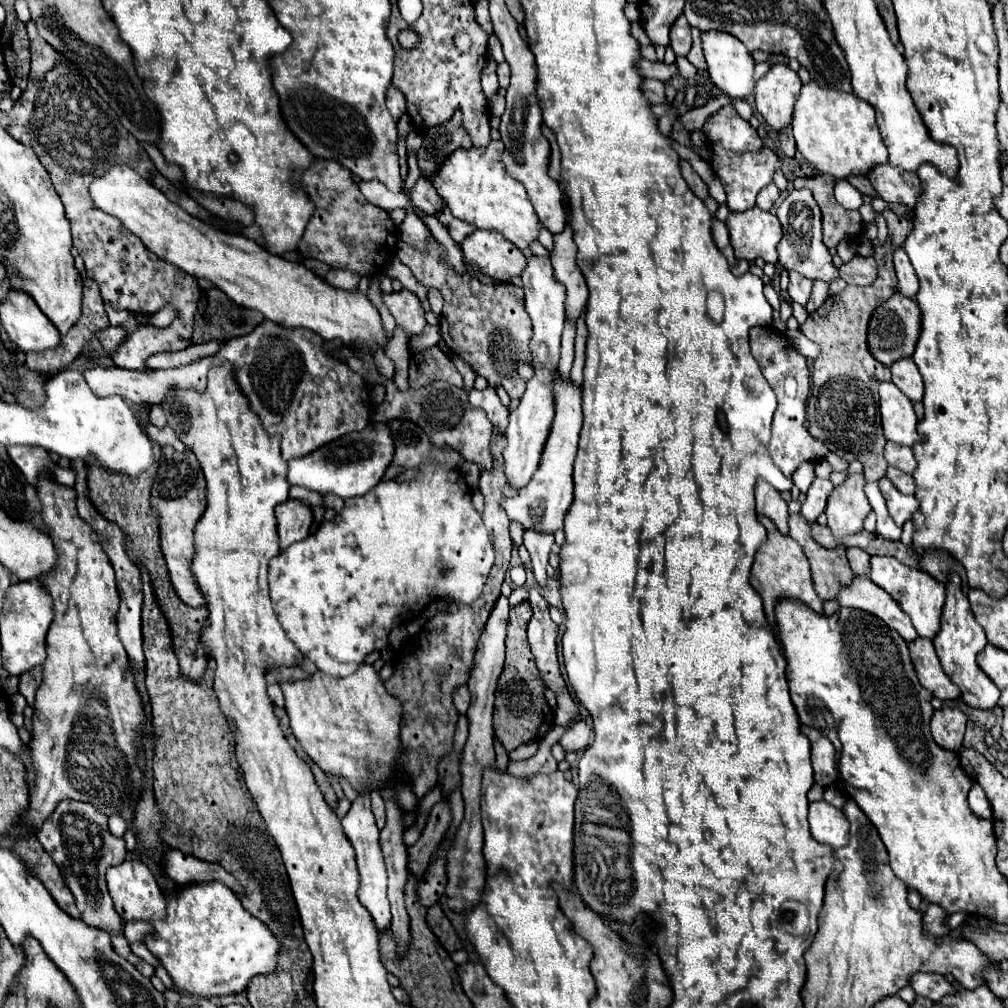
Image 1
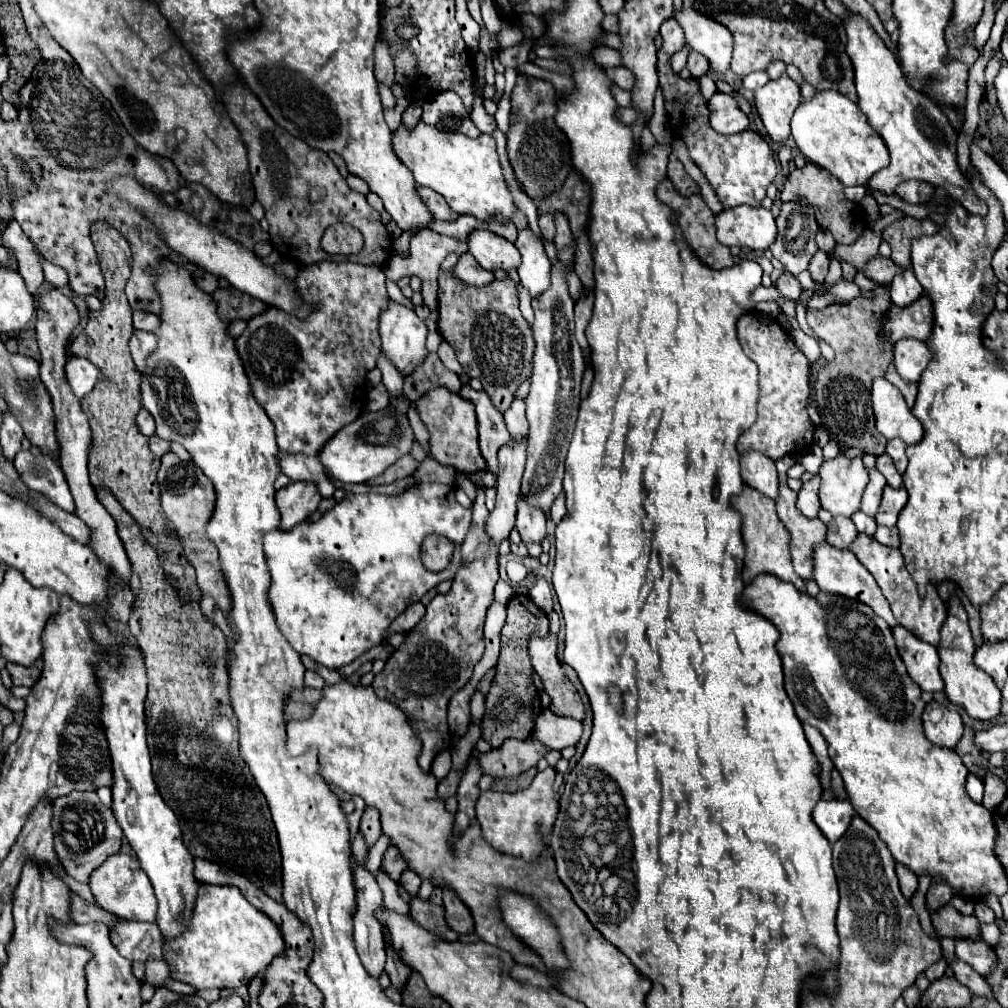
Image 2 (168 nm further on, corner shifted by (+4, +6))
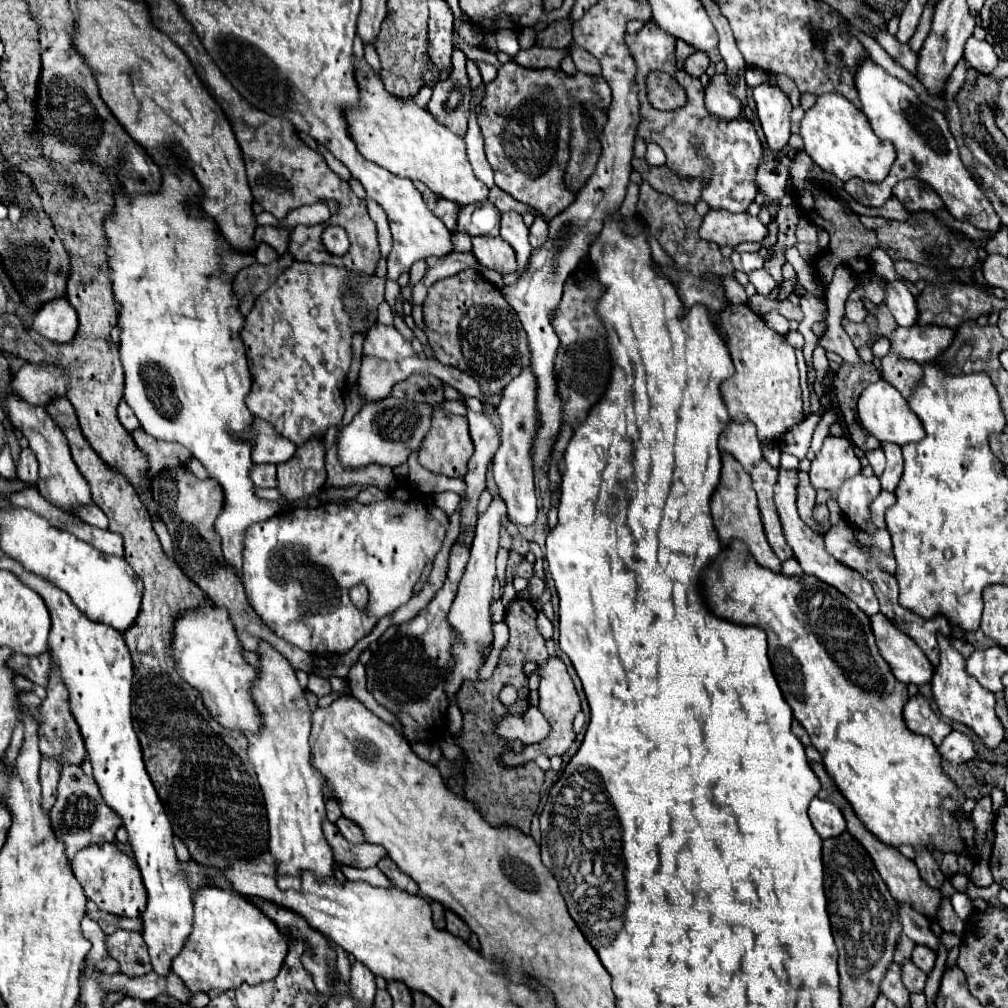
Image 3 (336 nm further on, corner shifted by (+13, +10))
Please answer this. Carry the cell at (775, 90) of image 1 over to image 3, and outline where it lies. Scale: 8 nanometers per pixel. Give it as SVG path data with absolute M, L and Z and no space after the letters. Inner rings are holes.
M760 84L754 88L754 102L768 146L772 150L782 150L790 138L792 104L788 96L774 84Z

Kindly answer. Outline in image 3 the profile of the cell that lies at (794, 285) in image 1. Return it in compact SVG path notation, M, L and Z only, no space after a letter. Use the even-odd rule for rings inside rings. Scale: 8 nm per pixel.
M762 268L762 270L752 270L750 274L748 274L748 280L750 280L750 284L754 284L754 288L756 288L756 292L758 294L770 294L770 290L776 286L776 282L772 280L772 276L770 274L766 274L766 270Z

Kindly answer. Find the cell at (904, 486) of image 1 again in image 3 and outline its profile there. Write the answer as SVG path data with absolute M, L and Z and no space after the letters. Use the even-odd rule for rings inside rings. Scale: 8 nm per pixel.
M876 448L876 450L872 450L872 452L866 452L866 458L868 458L868 462L870 462L874 474L880 476L882 470L884 470L884 464L886 464L886 458L884 458L882 448Z

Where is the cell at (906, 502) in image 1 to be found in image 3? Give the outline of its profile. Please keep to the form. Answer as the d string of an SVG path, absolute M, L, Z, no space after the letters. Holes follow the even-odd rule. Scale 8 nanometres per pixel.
M880 492L880 496L872 502L870 510L872 510L872 522L878 528L884 528L884 512L896 502L896 496L892 492Z

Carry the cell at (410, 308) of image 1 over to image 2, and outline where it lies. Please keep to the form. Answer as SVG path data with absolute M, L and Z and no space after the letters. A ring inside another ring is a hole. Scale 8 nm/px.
M389 298L387 308L379 316L381 350L393 360L401 374L411 374L427 356L427 326L417 318L413 308L397 304Z

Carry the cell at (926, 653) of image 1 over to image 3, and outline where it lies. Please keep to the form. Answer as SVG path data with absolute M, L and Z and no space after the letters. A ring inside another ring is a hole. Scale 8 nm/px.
M882 614L870 616L872 630L876 638L876 646L882 658L892 666L892 674L898 682L904 684L926 684L932 680L932 664L926 654L918 648L918 644L902 634L888 618Z

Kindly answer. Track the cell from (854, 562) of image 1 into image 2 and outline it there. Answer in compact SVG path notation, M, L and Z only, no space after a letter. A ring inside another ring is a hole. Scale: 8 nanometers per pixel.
M833 518L827 530L827 542L839 550L847 550L857 538L857 528L851 518Z

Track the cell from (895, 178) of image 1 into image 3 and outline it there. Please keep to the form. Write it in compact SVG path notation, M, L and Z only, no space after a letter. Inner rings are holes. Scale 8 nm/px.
M910 178L910 180L902 180L894 186L894 196L904 202L904 206L910 212L920 212L920 210L928 210L928 212L938 212L944 208L942 198L932 190L930 184L918 180L918 178Z

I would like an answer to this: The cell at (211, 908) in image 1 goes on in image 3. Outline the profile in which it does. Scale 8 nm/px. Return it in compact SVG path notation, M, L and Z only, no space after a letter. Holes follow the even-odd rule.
M208 884L194 892L194 930L182 952L172 960L172 972L178 974L178 978L182 978L182 982L188 986L192 994L226 992L236 990L242 982L254 986L258 982L276 978L286 958L286 952L288 952L286 936L264 912L260 912L250 900Z

